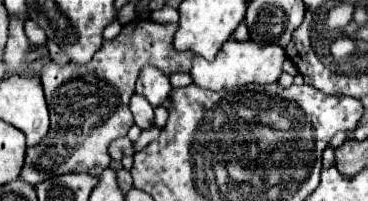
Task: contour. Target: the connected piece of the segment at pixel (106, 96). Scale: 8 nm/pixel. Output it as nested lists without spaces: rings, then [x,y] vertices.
[[[135,19],[121,29],[113,41],[105,41],[87,65],[43,65],[39,77],[45,89],[45,99],[51,113],[47,137],[27,149],[21,177],[25,183],[39,185],[41,181],[63,173],[89,173],[99,177],[111,163],[107,147],[113,139],[125,137],[133,125],[129,99],[135,93],[135,81],[145,65],[161,69],[165,75],[189,71],[193,53],[175,51],[173,35],[177,23],[155,23],[151,19]]]

